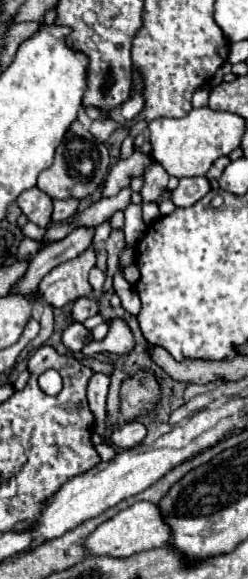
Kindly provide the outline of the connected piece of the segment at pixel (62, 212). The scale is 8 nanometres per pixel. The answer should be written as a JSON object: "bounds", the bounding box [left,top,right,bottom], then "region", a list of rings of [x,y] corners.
{"bounds":[52,199,80,223],"region":[[[70,199],[70,201],[54,201],[52,219],[54,219],[56,223],[70,219],[70,217],[76,213],[78,205],[80,205],[80,201],[74,201],[74,199]]]}

